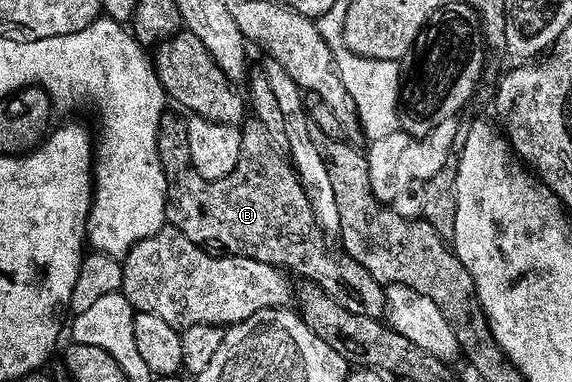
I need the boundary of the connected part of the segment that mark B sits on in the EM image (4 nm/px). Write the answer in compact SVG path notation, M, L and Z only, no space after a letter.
M171 113L160 116L158 157L168 186L168 200L164 206L163 218L171 226L177 227L183 235L190 237L190 241L213 253L250 257L287 269L293 276L300 275L296 277L318 284L322 290L330 293L330 297L334 297L334 301L338 301L338 305L350 309L350 313L368 315L372 319L380 319L384 315L384 287L369 271L362 269L358 261L346 254L336 256L324 244L326 233L316 221L314 209L306 197L304 186L300 184L300 178L296 175L296 168L292 166L289 156L272 140L270 133L266 133L266 125L262 125L260 119L252 117L243 124L239 132L242 149L238 165L221 179L203 179L192 168L190 149L186 141L187 128L188 124L183 118L179 119Z

